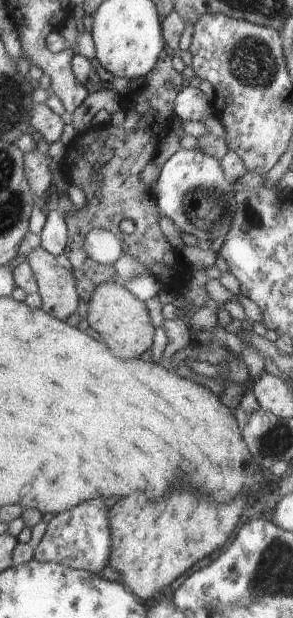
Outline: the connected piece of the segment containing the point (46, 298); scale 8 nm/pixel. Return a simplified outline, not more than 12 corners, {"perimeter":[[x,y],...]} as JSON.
{"perimeter":[[42,246],[31,265],[41,307],[65,321],[78,307],[72,270]]}

